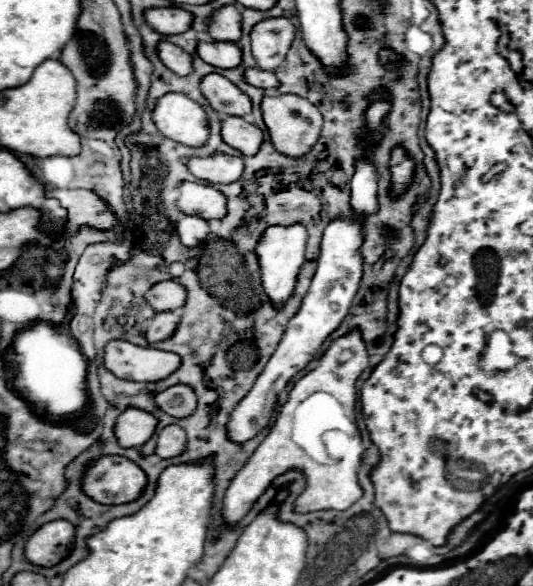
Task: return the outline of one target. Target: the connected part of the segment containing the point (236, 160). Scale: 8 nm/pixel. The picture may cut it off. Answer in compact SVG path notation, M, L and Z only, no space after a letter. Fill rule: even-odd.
M211 154L211 156L193 156L187 162L189 172L207 182L221 182L229 184L239 180L243 174L243 160L239 156L229 156L229 154Z

